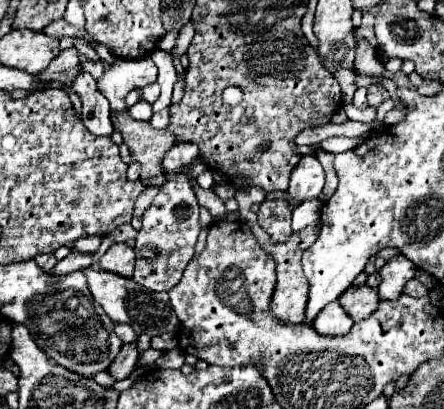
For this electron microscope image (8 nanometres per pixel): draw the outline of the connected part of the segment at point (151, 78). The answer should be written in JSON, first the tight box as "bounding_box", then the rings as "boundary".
{"bounding_box":[98,58,158,116],"boundary":[[[150,58],[142,60],[116,60],[110,70],[98,80],[98,90],[108,98],[112,115],[118,116],[126,112],[126,94],[134,88],[142,88],[146,84],[154,84],[158,76],[158,68]]]}

